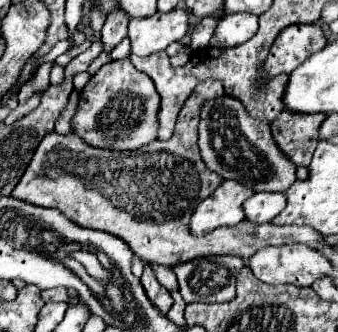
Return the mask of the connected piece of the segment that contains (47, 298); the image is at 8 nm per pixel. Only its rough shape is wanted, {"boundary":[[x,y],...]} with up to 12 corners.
{"boundary":[[52,288],[40,294],[44,302],[68,302],[66,288]]}

